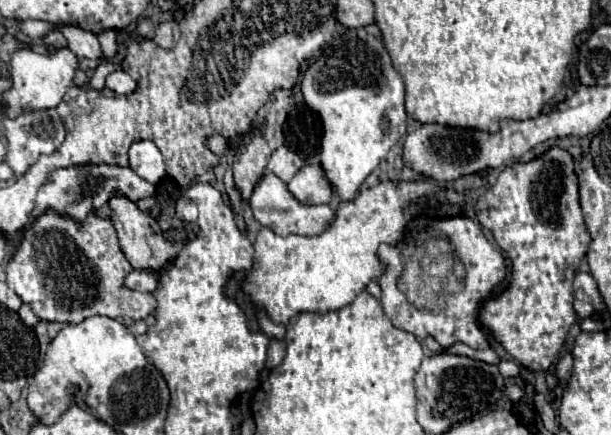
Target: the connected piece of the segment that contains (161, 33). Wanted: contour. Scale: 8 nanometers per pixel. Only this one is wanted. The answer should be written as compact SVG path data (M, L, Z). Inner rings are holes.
M171 21L171 23L159 23L153 41L159 47L163 47L163 49L175 47L175 43L179 41L179 25L175 21Z

